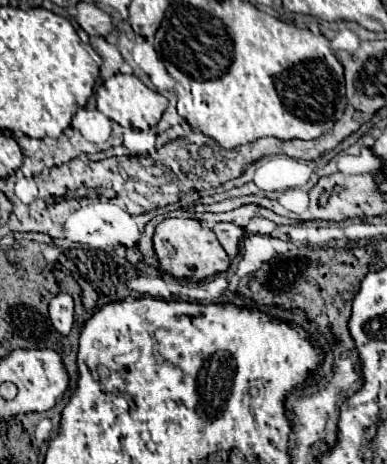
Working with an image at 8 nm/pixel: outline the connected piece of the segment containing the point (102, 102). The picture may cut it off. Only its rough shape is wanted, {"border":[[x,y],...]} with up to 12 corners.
{"border":[[113,75],[97,109],[121,127],[151,129],[167,99],[135,75]]}

